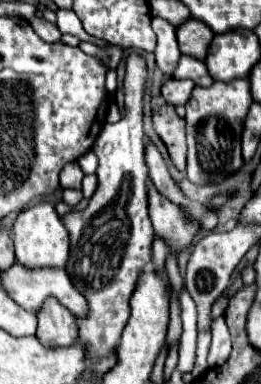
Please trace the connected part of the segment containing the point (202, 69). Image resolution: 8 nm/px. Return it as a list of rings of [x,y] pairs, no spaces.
[[[181,55],[173,77],[175,79],[191,79],[195,85],[201,85],[201,87],[209,87],[213,83],[205,63],[199,59],[193,59],[189,55]]]

